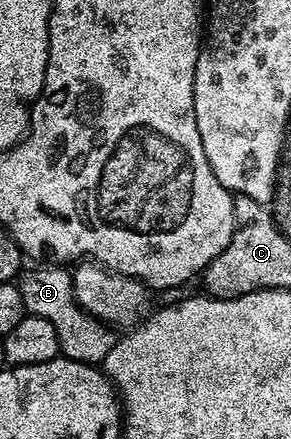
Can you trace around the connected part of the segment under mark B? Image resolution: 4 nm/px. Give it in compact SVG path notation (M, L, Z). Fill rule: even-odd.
M61 266L35 268L37 269L29 272L24 271L17 284L26 313L30 317L45 319L54 325L62 357L89 365L104 363L116 342L116 333L106 323L90 317L78 305L74 299L72 275L68 269Z

